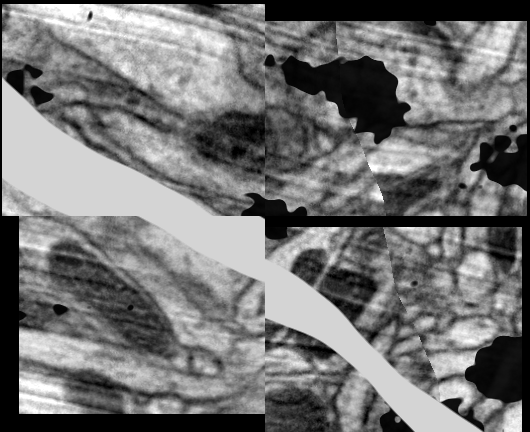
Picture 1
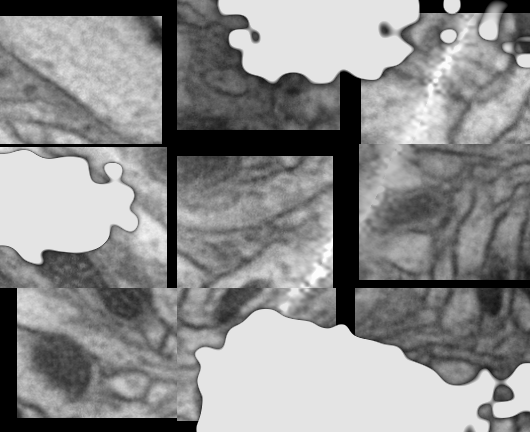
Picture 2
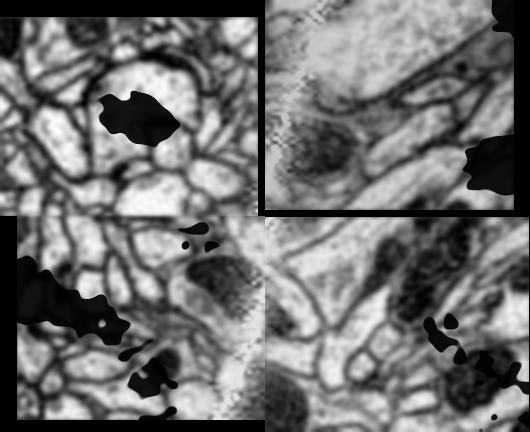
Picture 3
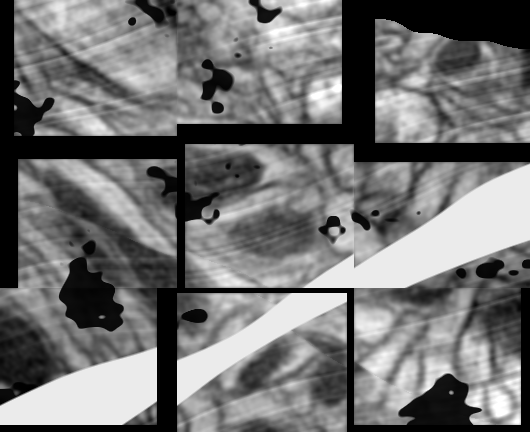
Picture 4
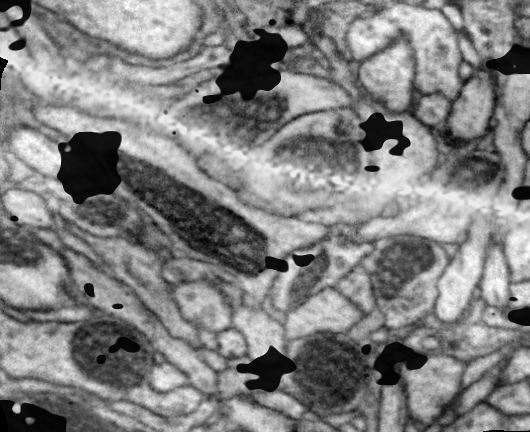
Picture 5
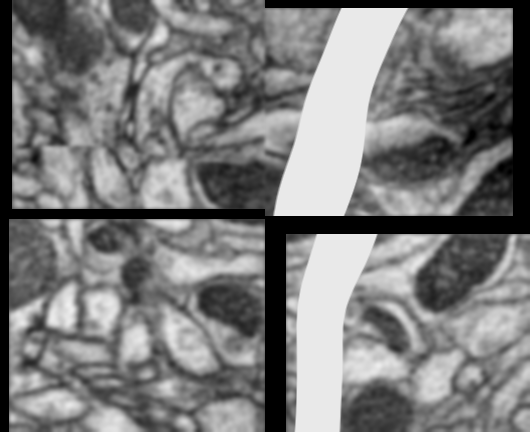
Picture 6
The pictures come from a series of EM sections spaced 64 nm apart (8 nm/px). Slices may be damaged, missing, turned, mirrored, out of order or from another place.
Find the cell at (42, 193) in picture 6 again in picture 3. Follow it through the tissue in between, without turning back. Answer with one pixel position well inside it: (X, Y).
(29, 204)

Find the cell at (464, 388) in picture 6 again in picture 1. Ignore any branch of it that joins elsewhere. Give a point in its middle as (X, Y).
(205, 364)

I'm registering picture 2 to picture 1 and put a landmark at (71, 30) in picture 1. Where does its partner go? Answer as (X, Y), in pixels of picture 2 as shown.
(34, 51)

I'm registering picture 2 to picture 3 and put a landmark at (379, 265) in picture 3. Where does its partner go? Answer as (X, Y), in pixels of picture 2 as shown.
(130, 269)

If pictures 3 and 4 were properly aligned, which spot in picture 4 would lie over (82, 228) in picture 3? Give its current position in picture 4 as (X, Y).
(450, 318)

